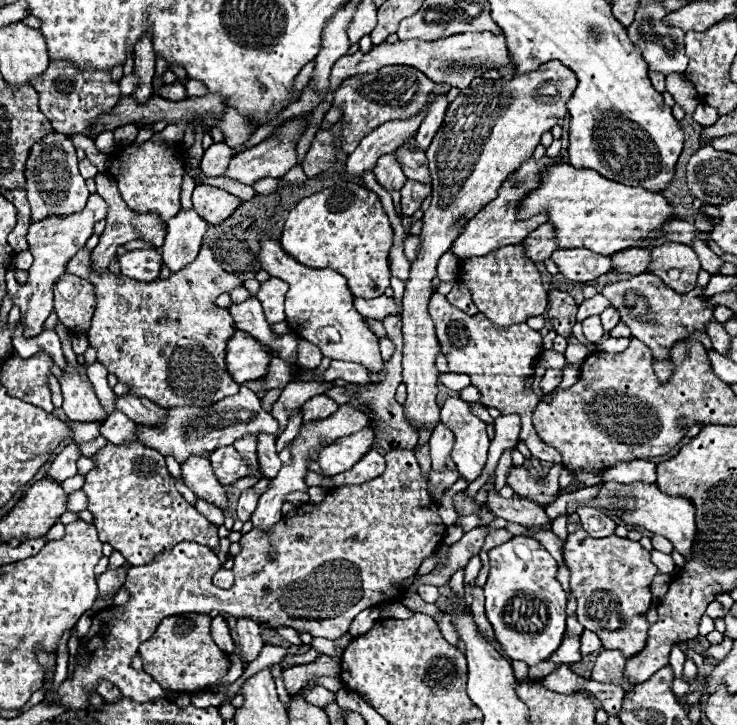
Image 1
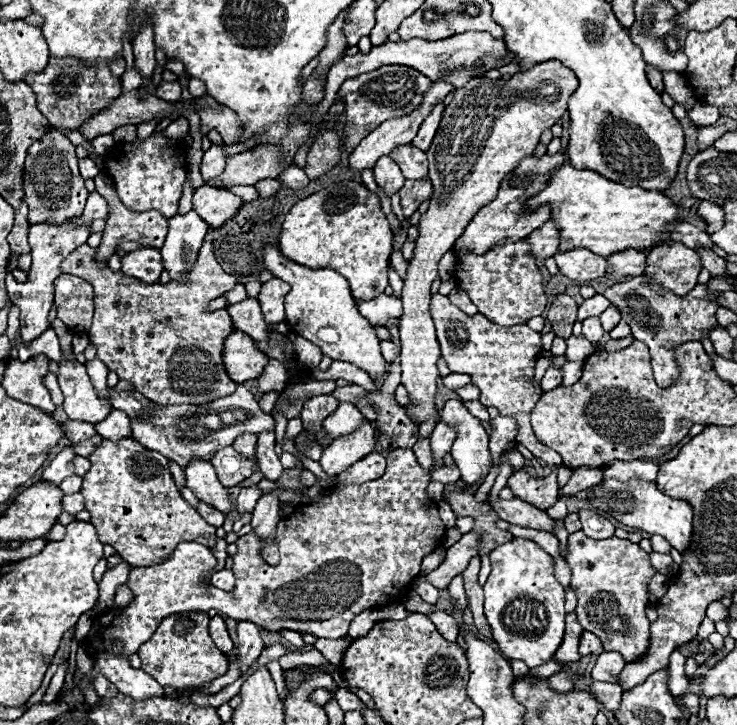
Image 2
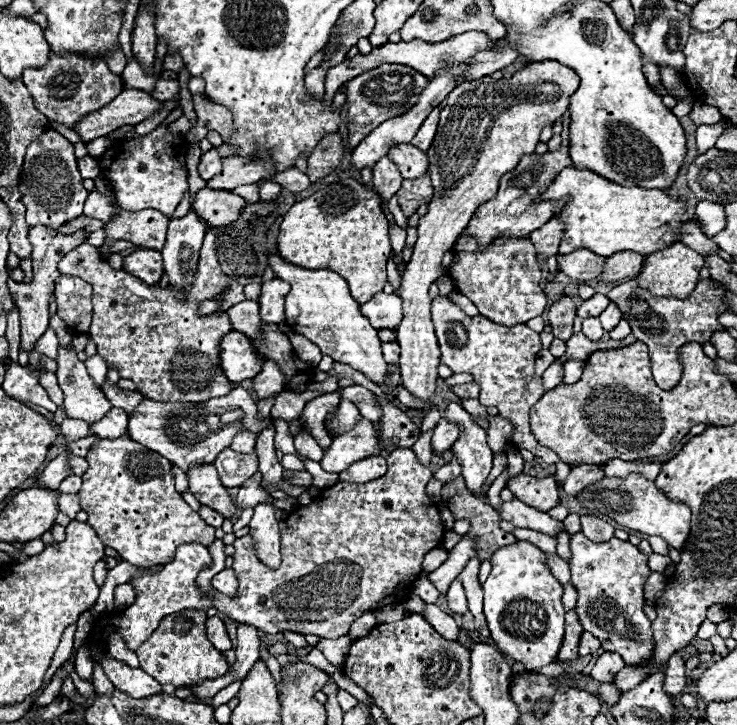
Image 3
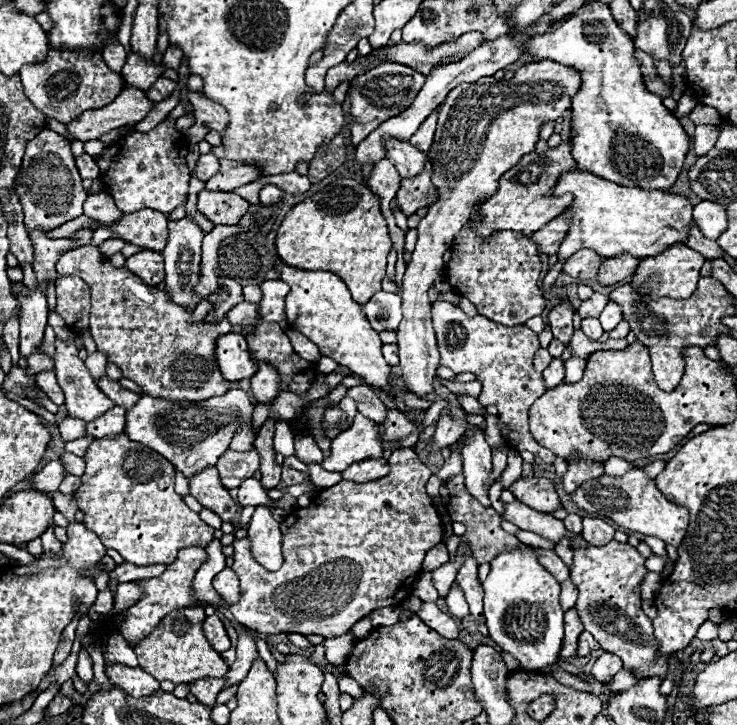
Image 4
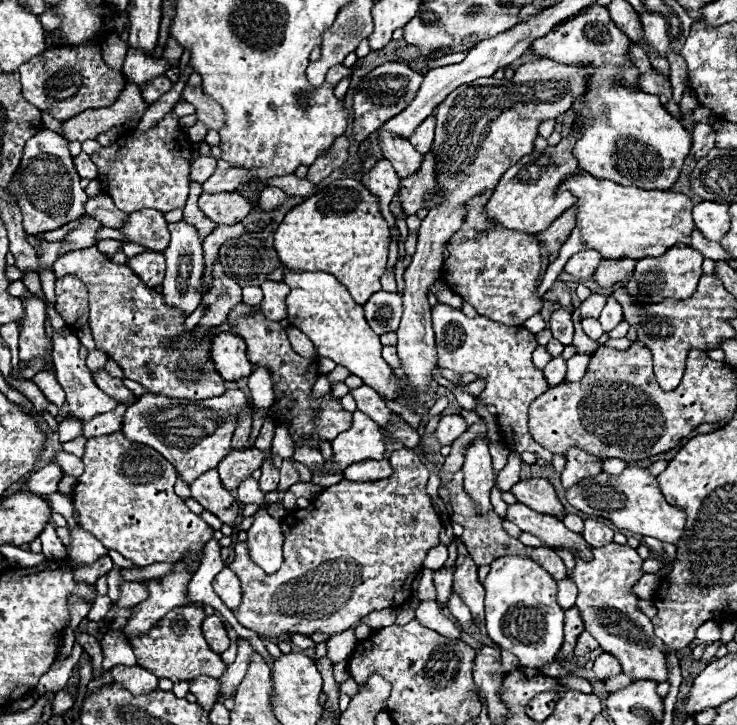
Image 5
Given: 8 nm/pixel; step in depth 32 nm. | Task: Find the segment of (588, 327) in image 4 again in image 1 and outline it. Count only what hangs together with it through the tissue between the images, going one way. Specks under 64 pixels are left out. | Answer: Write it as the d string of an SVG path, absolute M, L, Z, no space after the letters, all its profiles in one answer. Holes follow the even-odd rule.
M590 316L590 318L582 320L582 330L584 330L584 336L588 338L588 342L594 342L594 344L600 342L600 338L604 336L600 316Z

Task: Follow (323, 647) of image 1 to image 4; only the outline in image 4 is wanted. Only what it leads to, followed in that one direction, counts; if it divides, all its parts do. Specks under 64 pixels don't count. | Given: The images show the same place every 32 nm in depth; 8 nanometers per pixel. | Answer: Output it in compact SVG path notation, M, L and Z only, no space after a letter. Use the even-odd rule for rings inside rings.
M348 631L338 638L326 638L322 644L324 644L324 652L326 652L326 658L328 662L332 664L340 664L348 654L350 654L353 644L355 644L356 639L351 634L351 631Z

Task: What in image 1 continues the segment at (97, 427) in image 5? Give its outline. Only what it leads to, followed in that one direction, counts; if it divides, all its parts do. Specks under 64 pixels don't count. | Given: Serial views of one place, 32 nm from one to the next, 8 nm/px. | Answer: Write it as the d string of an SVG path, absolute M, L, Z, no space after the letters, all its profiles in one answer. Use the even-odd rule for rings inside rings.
M114 412L112 416L108 416L102 422L100 432L112 444L124 444L124 442L136 442L138 440L136 424L128 416L122 416L120 412Z

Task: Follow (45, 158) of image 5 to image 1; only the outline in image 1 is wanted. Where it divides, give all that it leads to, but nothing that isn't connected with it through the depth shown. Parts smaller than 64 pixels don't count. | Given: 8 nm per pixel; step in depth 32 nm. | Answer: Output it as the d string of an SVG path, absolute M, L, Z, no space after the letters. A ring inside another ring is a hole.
M52 132L32 146L26 160L26 196L32 208L32 220L42 220L52 214L74 214L82 210L82 206L86 206L90 192L78 172L76 148L68 136Z

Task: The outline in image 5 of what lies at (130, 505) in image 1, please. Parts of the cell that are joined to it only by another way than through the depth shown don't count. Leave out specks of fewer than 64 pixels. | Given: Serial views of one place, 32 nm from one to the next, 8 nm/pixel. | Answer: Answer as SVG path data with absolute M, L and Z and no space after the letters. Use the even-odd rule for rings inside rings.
M120 432L90 438L84 454L84 474L74 488L74 504L84 530L92 532L108 550L118 550L136 566L156 562L174 564L188 550L202 550L204 538L212 538L210 528L198 514L190 512L174 494L176 470L150 446L130 442Z

